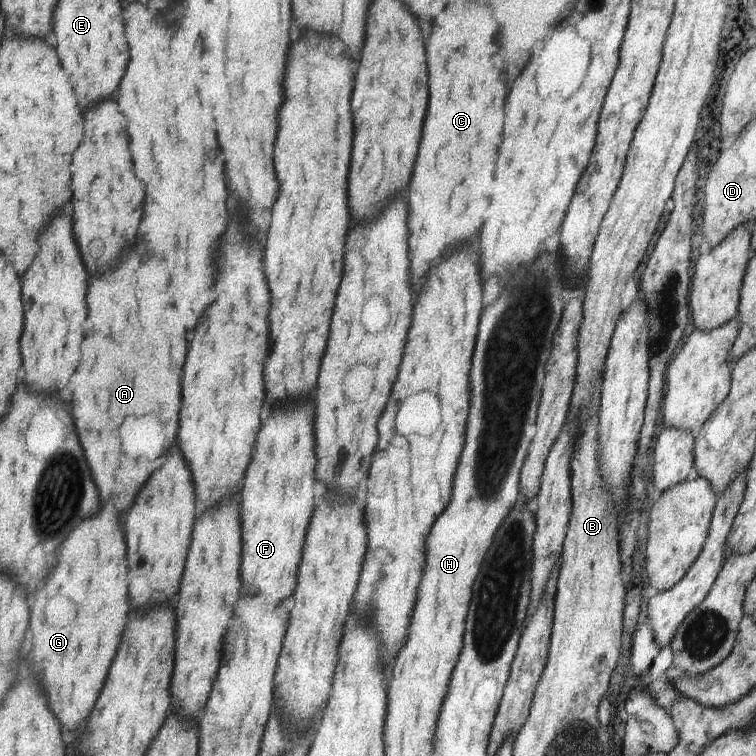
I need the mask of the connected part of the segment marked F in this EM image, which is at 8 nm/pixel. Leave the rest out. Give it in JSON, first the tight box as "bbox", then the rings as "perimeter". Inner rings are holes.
{"bbox":[241,402,317,602],"perimeter":[[[299,402],[297,404],[287,404],[285,408],[275,408],[271,410],[271,416],[263,422],[263,430],[259,432],[259,442],[257,442],[257,448],[255,448],[255,458],[247,470],[247,478],[245,478],[245,486],[242,486],[241,498],[241,522],[243,527],[243,558],[241,566],[241,582],[243,583],[243,591],[249,592],[249,588],[253,590],[261,590],[271,602],[285,602],[285,598],[291,598],[294,596],[294,590],[298,585],[298,572],[299,565],[303,560],[303,549],[305,546],[307,531],[315,512],[315,470],[317,470],[317,454],[315,454],[315,426],[313,426],[313,416],[311,416],[311,408],[309,408],[309,402],[305,402],[301,408],[299,408]]]}

